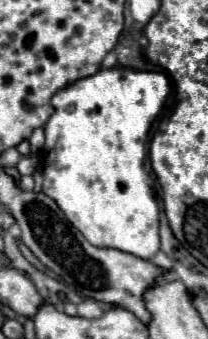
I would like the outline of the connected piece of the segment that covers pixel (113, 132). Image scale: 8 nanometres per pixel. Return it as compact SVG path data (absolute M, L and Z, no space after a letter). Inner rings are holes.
M115 66L77 80L73 86L57 92L51 100L55 114L45 124L43 148L43 192L57 202L65 218L97 248L115 248L131 252L137 258L151 260L159 252L159 206L155 200L153 178L145 172L145 142L155 116L169 94L169 80L163 72L137 72ZM73 106L71 112L67 108Z

